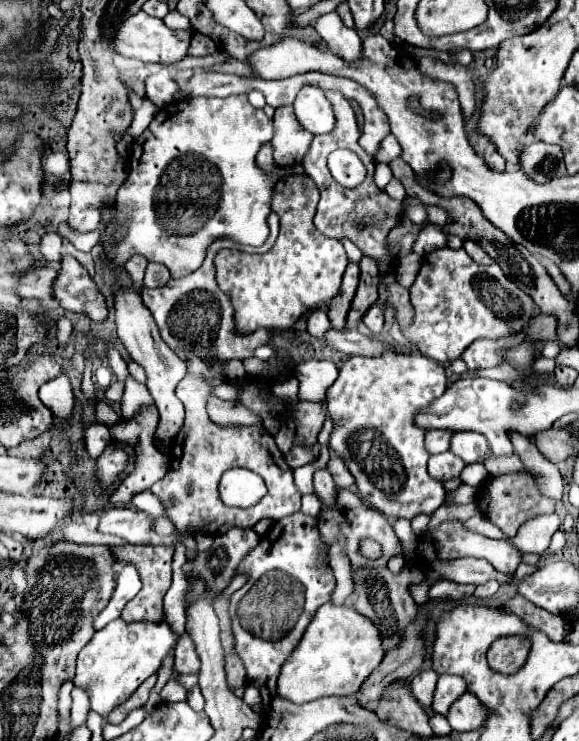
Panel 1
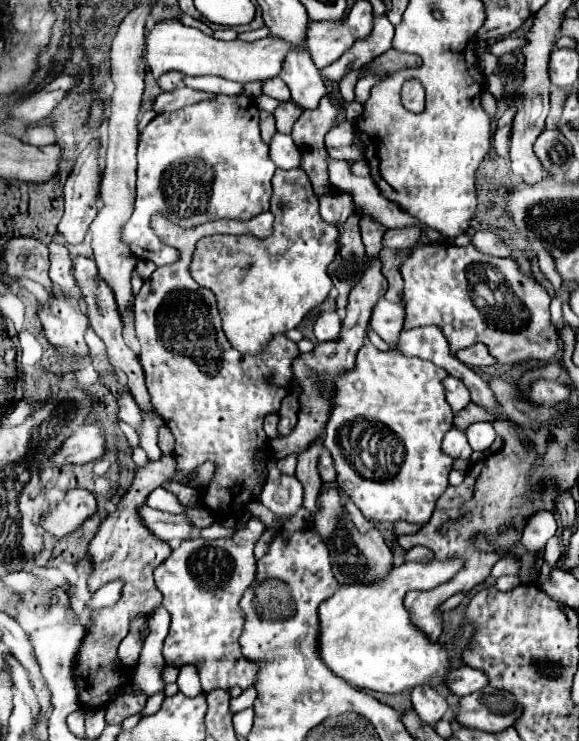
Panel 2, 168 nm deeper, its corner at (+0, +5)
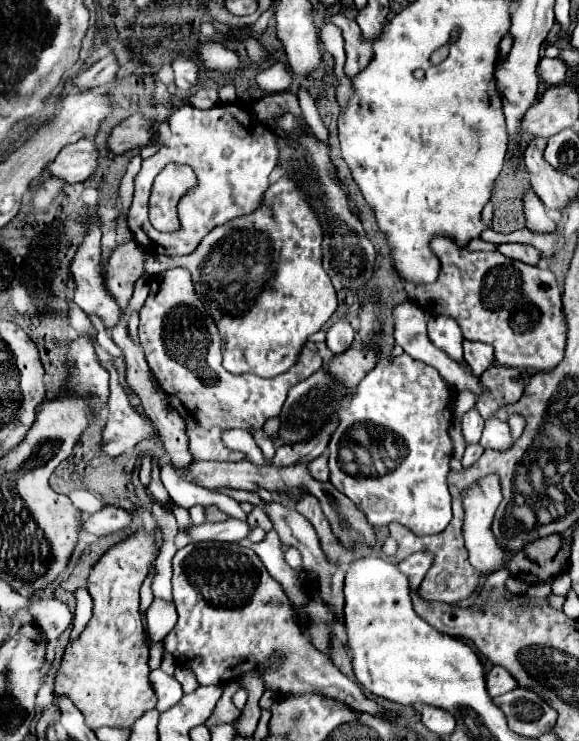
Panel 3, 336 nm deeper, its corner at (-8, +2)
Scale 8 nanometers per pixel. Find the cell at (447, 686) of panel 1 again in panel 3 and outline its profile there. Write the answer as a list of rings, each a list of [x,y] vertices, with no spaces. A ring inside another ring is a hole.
[[[493,666],[487,672],[487,692],[489,692],[491,698],[501,696],[501,694],[505,694],[505,692],[509,692],[513,688],[517,688],[517,682],[511,678],[511,674],[505,668]]]

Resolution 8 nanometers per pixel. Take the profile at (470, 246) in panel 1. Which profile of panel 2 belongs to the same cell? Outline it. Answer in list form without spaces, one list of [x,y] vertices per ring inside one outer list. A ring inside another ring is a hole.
[[[475,231],[473,245],[487,255],[495,255],[495,257],[509,257],[511,255],[511,249],[491,231]]]

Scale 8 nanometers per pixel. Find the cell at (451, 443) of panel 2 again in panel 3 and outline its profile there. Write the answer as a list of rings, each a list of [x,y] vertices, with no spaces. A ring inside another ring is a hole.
[[[469,410],[469,412],[463,416],[461,424],[463,424],[463,438],[465,438],[465,442],[467,442],[467,444],[477,444],[479,438],[481,438],[485,420],[483,420],[475,410]]]

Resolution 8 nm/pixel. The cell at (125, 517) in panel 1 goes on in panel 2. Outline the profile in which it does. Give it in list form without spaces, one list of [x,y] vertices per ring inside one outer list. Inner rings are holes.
[[[147,505],[141,507],[141,519],[143,523],[163,541],[167,543],[179,543],[191,537],[193,523],[185,515],[169,515],[161,513],[157,509],[151,509]]]

